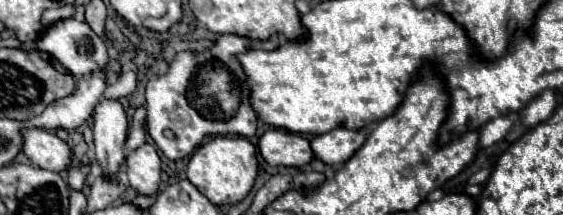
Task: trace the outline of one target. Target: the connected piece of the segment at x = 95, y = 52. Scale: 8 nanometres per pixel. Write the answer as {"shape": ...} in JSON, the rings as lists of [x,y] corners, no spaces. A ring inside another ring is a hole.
{"shape":[[[63,19],[53,23],[37,41],[37,49],[55,57],[73,77],[83,77],[91,73],[99,73],[107,69],[109,55],[105,43],[91,31],[87,23],[79,23],[75,19]]]}

